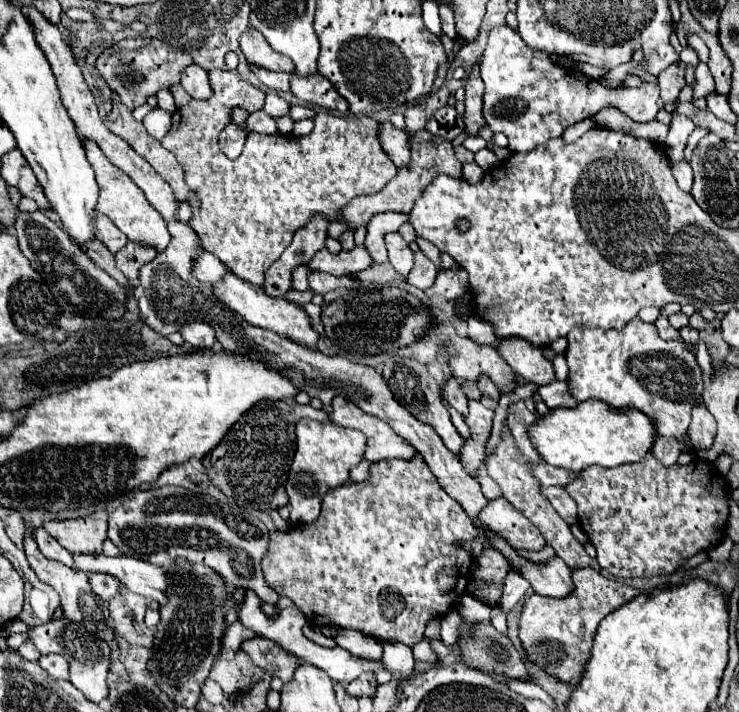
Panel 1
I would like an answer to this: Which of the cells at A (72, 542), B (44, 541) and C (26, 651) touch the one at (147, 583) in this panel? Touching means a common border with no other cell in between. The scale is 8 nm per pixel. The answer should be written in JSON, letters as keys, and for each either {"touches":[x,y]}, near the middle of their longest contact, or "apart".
{"A":{"touches":[88,554]},"B":{"touches":[75,562]},"C":"apart"}

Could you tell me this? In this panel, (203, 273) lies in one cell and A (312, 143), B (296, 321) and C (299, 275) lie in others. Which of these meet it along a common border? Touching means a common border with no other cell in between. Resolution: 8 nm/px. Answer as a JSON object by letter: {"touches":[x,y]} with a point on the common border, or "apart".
{"A":{"touches":[218,258]},"B":{"touches":[221,280]},"C":"apart"}

